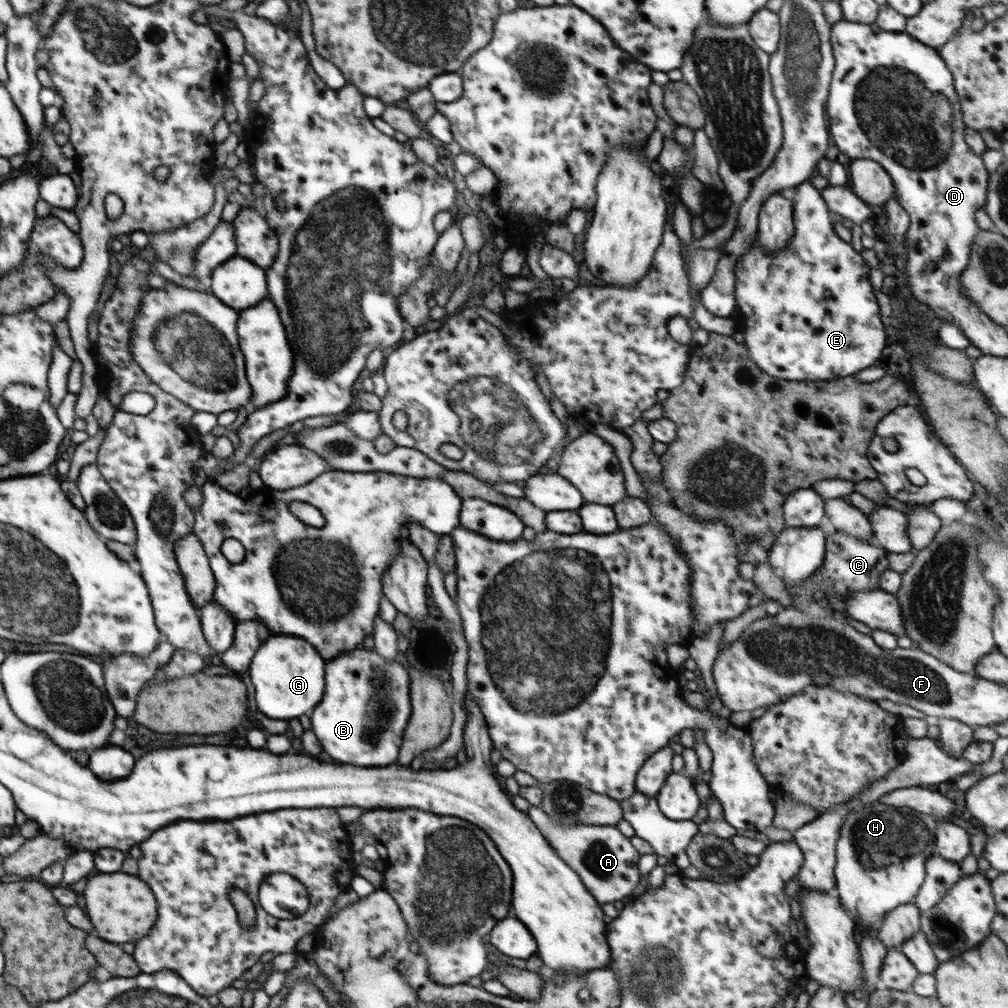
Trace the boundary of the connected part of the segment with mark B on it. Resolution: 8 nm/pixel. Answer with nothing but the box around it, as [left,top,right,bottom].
[310,646,412,768]

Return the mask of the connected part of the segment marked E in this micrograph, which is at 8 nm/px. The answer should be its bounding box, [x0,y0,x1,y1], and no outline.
[734,180,888,382]

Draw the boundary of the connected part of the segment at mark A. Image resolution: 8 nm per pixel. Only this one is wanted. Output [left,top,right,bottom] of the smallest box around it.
[528,806,643,903]

